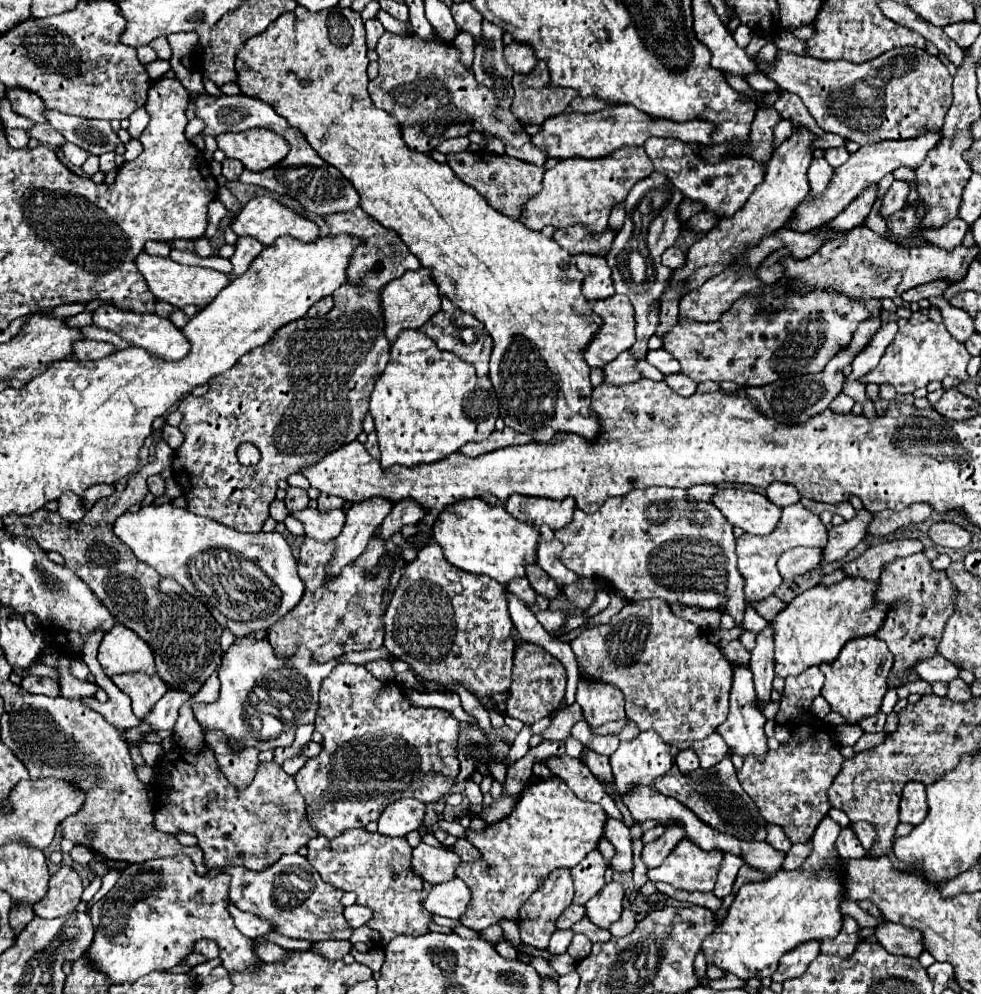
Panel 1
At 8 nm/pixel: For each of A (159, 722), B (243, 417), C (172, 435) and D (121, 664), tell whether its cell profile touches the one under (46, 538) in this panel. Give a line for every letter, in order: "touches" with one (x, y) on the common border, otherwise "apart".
A: touches (182, 688)
B: touches (172, 459)
C: touches (168, 444)
D: touches (142, 640)

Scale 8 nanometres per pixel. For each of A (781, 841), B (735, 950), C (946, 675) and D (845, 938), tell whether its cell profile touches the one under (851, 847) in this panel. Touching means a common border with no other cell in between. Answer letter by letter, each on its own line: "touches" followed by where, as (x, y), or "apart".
A: apart
B: touches (835, 848)
C: apart
D: apart

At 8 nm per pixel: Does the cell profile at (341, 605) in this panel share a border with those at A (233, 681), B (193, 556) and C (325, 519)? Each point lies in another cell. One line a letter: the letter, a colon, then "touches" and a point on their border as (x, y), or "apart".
A: touches (311, 652)
B: touches (300, 599)
C: touches (318, 540)

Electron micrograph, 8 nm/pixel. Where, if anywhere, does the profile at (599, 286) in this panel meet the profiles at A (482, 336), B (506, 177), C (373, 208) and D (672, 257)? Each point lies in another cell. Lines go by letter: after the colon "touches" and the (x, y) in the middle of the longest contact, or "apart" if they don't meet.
A: apart
B: apart
C: touches (581, 279)
D: apart

